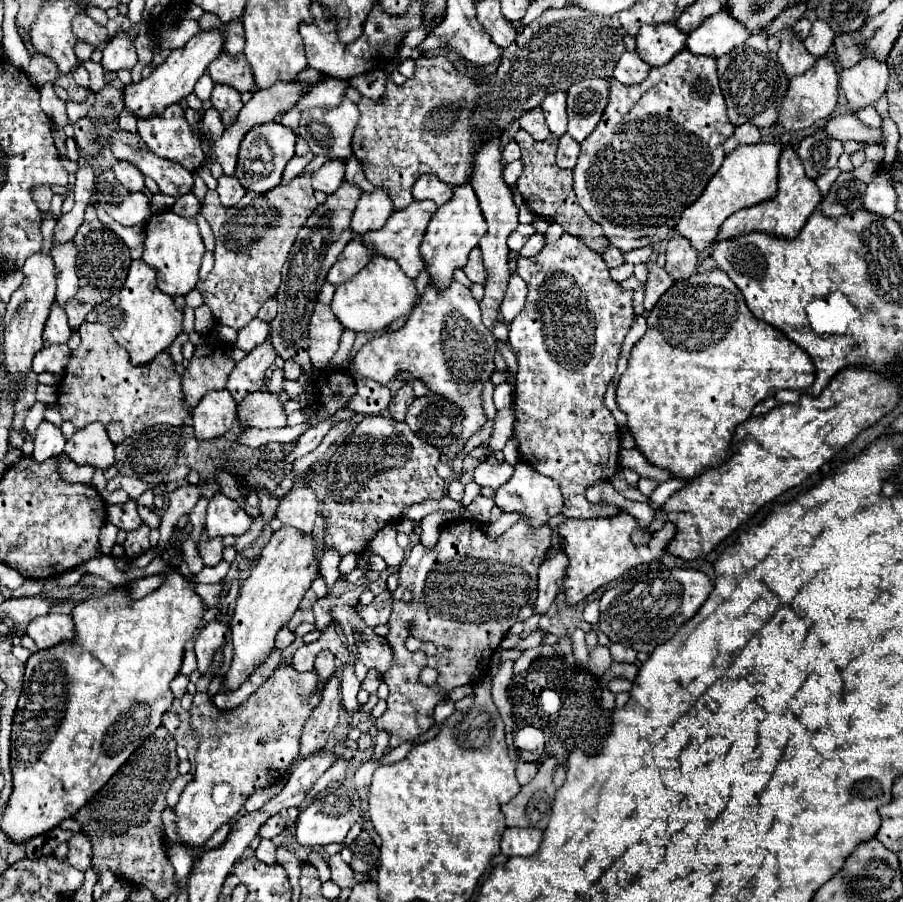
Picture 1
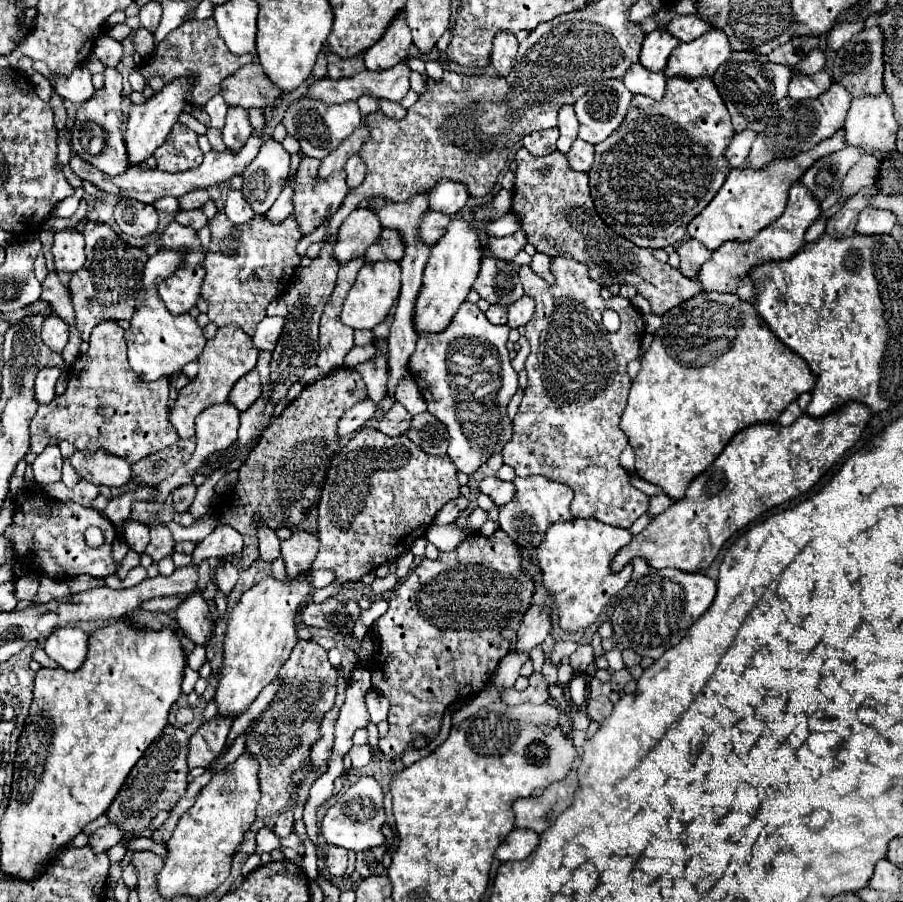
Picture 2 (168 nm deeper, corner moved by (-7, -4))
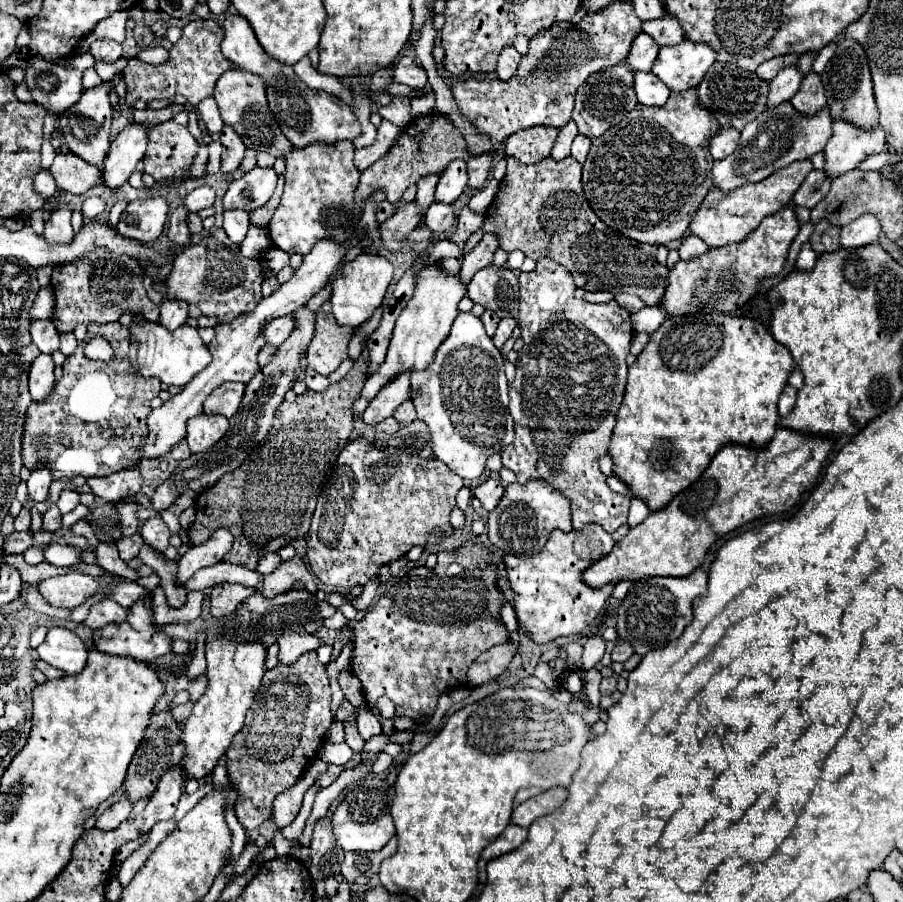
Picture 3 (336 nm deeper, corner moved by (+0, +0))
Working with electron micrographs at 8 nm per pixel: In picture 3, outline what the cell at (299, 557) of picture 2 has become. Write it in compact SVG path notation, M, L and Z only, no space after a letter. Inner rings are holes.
M296 553L292 559L288 561L282 561L276 571L272 571L270 575L264 575L264 583L262 583L262 595L264 597L276 597L284 591L290 591L292 585L296 581L304 581L306 583L306 589L310 593L316 593L318 587L316 587L316 579L314 575L306 569L302 557Z

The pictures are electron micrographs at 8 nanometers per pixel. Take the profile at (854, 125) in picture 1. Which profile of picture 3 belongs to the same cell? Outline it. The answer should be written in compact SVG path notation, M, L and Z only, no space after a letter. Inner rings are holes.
M804 159L804 161L796 161L796 165L788 165L788 169L780 169L778 173L772 173L770 177L758 183L748 183L732 191L724 191L720 187L710 189L696 217L690 223L690 233L702 237L702 241L708 243L710 247L724 247L728 243L742 241L744 237L748 237L748 233L752 233L760 225L760 221L766 215L772 215L774 211L782 209L792 201L796 189L810 173L810 169L812 169L812 161Z

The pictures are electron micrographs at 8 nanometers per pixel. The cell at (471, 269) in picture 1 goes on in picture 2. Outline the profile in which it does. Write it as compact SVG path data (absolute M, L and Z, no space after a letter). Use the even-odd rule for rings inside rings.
M485 257L481 261L479 277L473 289L481 295L481 299L491 305L509 307L511 303L523 297L523 287L519 285L519 265L511 261L497 261L493 257Z

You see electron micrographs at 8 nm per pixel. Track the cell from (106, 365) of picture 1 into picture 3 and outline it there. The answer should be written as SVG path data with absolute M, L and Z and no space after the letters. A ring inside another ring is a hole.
M90 323L86 341L82 341L76 351L66 357L64 365L64 375L56 383L54 391L40 403L32 403L30 409L26 411L26 425L24 425L24 441L22 441L22 463L32 471L36 467L36 461L48 461L52 465L52 471L56 473L54 479L62 477L74 477L74 475L84 475L84 477L104 477L110 473L116 473L120 469L136 467L142 449L148 439L148 425L146 417L152 411L150 401L160 393L160 381L158 379L146 379L138 377L128 367L128 327L120 323ZM94 337L104 337L112 349L114 349L114 359L112 361L92 361L84 355L84 347L90 339ZM70 439L70 447L62 447L60 441Z

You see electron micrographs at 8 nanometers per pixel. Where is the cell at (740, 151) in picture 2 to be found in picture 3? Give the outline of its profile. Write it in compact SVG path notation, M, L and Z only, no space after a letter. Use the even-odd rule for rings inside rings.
M720 129L720 133L716 133L716 137L712 137L710 141L710 153L714 159L724 159L728 155L732 155L736 151L740 139L740 131L738 129Z

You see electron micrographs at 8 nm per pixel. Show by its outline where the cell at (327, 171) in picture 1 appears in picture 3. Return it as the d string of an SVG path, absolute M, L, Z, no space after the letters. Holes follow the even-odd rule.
M350 141L294 147L286 155L284 195L268 225L270 237L278 249L306 255L320 239L332 237L334 241L346 241L356 233L356 217L360 213L354 213L356 203L352 193L358 185L360 171L354 167L352 159L354 145Z

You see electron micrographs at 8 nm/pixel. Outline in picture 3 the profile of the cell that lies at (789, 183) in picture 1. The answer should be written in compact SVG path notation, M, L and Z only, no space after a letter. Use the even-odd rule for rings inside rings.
M788 203L784 209L766 217L756 231L752 231L744 241L726 247L716 247L694 261L678 261L668 273L666 297L662 301L668 315L696 313L718 309L722 313L732 313L756 295L758 281L772 277L782 271L790 243L800 231L800 221L794 213L794 205Z

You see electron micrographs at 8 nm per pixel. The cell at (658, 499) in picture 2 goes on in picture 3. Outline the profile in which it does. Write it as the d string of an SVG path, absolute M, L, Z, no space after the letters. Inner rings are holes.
M632 497L632 505L630 505L630 515L628 515L628 525L634 527L638 523L642 523L646 517L650 515L650 507L644 499L640 497Z

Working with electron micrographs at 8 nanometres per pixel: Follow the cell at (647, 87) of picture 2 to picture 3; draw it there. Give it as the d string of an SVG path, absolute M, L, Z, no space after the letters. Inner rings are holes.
M634 71L634 91L638 101L644 105L664 105L670 95L670 89L652 71Z

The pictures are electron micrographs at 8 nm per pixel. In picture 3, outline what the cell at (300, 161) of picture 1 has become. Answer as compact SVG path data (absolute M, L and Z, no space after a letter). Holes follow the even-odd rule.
M250 225L246 239L240 243L240 251L244 257L264 257L266 249L272 247L268 227Z

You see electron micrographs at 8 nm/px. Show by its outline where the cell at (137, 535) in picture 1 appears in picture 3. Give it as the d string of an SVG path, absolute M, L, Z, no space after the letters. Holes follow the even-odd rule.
M152 517L148 519L144 525L142 525L142 531L140 531L144 543L160 553L166 551L168 547L168 539L170 539L170 529L166 527L166 523L160 519L160 517Z

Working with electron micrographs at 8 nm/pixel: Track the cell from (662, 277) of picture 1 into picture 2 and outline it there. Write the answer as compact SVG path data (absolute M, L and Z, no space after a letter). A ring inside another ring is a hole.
M521 147L515 153L515 161L517 171L511 211L519 215L527 243L531 243L537 253L583 261L583 265L589 267L591 279L605 287L621 285L621 265L631 265L627 271L627 283L631 283L637 293L651 303L651 311L655 315L663 315L699 293L701 287L697 281L687 279L679 269L657 261L651 249L633 245L629 239L619 237L601 221L589 195L587 173L573 171L563 153L555 151L545 157L535 157Z

